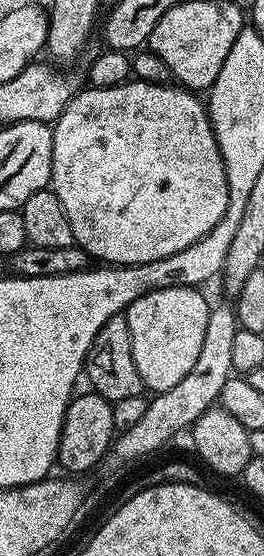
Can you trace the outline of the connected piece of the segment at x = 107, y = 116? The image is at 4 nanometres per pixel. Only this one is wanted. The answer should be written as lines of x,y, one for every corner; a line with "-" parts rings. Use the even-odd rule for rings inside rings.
128,80
117,88
80,89
63,114
53,123
53,164
51,165
50,189
55,191
65,216
69,216
69,228
73,228
75,241
92,259
100,258
100,263
117,266
136,266
149,260
161,260
189,248
201,240
218,222
227,215
227,177
221,152
217,148
211,120
207,117
207,107
198,93
178,84
149,84
138,80

